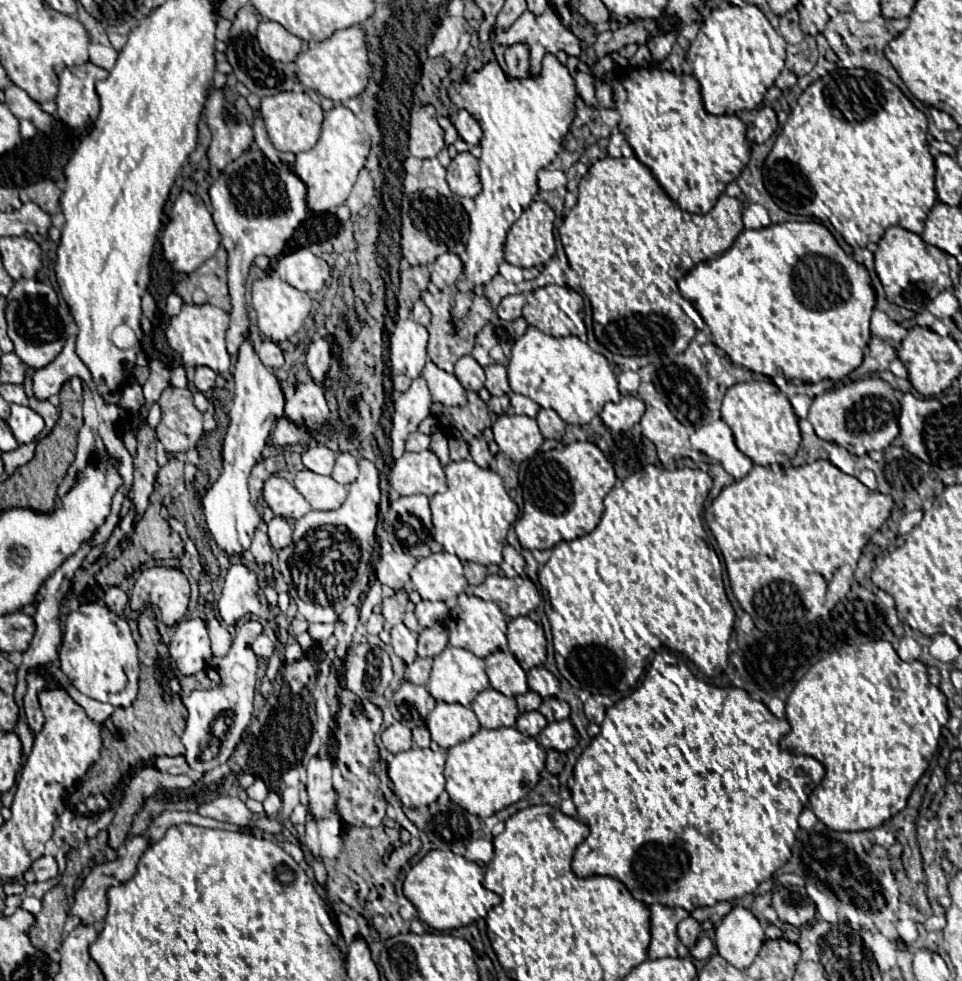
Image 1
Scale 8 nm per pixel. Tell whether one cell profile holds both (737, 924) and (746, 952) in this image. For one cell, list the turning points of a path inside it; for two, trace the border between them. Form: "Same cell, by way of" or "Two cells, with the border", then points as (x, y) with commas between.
Same cell, by way of (740, 938)

